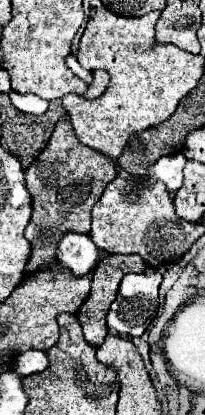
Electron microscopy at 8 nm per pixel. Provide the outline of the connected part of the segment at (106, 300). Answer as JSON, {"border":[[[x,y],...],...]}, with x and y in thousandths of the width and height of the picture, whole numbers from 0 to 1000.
{"border":[[[507,614],[468,648],[459,648],[459,672],[449,672],[449,696],[439,696],[439,711],[429,720],[400,730],[400,740],[380,745],[380,769],[390,769],[390,783],[410,793],[410,812],[439,831],[459,836],[488,836],[507,827],[507,812],[527,802],[527,783],[517,783],[517,759],[527,759],[527,745],[546,735],[546,725],[566,720],[566,696],[595,677],[605,663],[624,658],[702,658],[712,653],[712,634],[702,624],[683,624],[673,614]]]}

